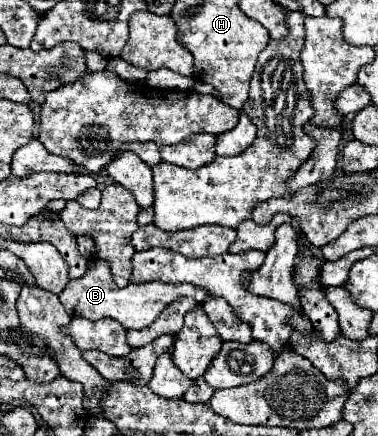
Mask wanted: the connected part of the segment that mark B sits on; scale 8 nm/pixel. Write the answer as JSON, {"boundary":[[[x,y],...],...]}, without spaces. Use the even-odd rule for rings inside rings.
{"boundary":[[[94,259],[88,265],[86,273],[80,279],[72,279],[58,297],[70,317],[86,317],[92,321],[112,317],[128,329],[142,329],[142,327],[148,327],[160,315],[160,311],[176,299],[176,295],[192,297],[198,303],[204,303],[208,299],[206,291],[200,291],[198,287],[188,285],[188,283],[168,285],[168,283],[160,283],[160,281],[148,281],[148,283],[130,283],[128,287],[120,289],[120,287],[116,287],[116,283],[112,279],[108,261]]]}

